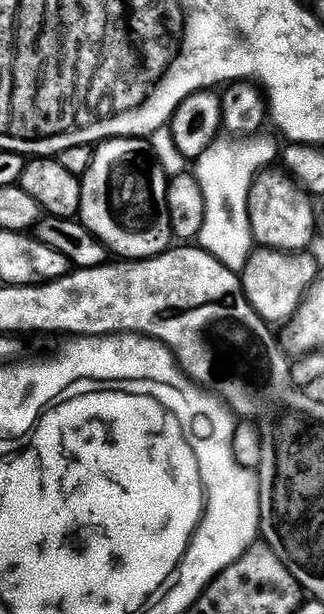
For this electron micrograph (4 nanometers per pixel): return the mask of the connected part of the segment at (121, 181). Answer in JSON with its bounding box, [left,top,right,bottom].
[78,136,172,261]

